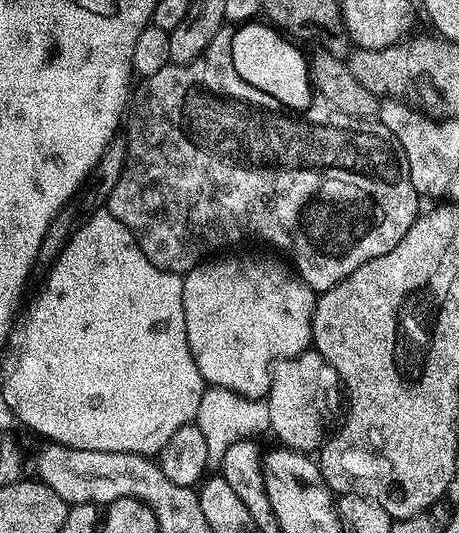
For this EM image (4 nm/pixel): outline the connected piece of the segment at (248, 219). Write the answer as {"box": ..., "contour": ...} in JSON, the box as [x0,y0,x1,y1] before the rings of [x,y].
{"box":[106,20,422,292],"contour":[[[260,20],[237,26],[225,24],[218,36],[210,40],[202,56],[181,66],[170,64],[162,68],[162,72],[154,72],[154,76],[143,79],[139,83],[140,87],[135,87],[130,98],[132,120],[130,130],[126,133],[128,162],[118,184],[114,184],[114,192],[110,192],[106,210],[118,220],[122,220],[126,228],[132,230],[132,235],[140,243],[146,257],[158,268],[183,276],[209,256],[215,255],[212,253],[219,246],[236,246],[239,242],[248,242],[253,238],[256,242],[269,242],[270,245],[277,246],[282,253],[288,254],[287,261],[294,267],[301,280],[310,289],[323,292],[346,280],[346,276],[350,276],[354,268],[390,252],[390,248],[394,248],[398,240],[402,240],[402,236],[406,236],[406,232],[410,232],[410,228],[415,224],[422,210],[422,199],[410,180],[410,164],[394,132],[390,132],[390,128],[383,126],[379,120],[351,118],[340,114],[333,110],[330,103],[323,100],[316,101],[317,103],[304,102],[306,54],[295,45],[299,46],[281,31]]]}

